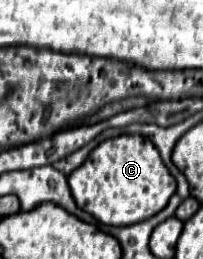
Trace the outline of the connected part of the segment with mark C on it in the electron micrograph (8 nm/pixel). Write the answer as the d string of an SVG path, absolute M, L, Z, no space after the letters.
M119 135L119 137L99 143L93 149L93 153L89 153L89 157L85 159L85 165L77 167L69 175L69 187L71 187L77 207L91 213L99 223L103 223L103 225L133 225L133 223L145 221L145 219L153 217L155 213L159 213L167 205L169 197L175 193L177 183L171 177L171 173L167 171L167 167L163 165L155 145L149 139L145 139L141 135Z

